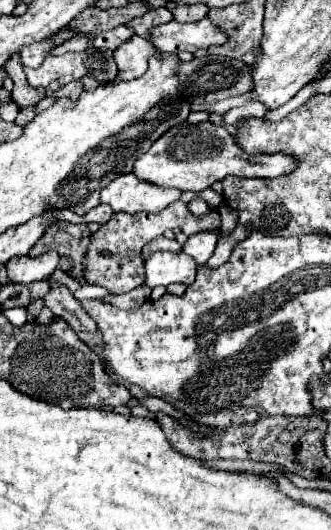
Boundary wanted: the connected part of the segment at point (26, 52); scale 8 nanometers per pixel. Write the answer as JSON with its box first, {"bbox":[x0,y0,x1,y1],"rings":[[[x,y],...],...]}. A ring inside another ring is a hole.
{"bbox":[19,42,53,68],"rings":[[[37,42],[37,44],[25,46],[23,50],[19,50],[21,64],[27,66],[27,68],[37,68],[41,64],[41,60],[49,54],[51,48],[53,48],[51,42]]]}

